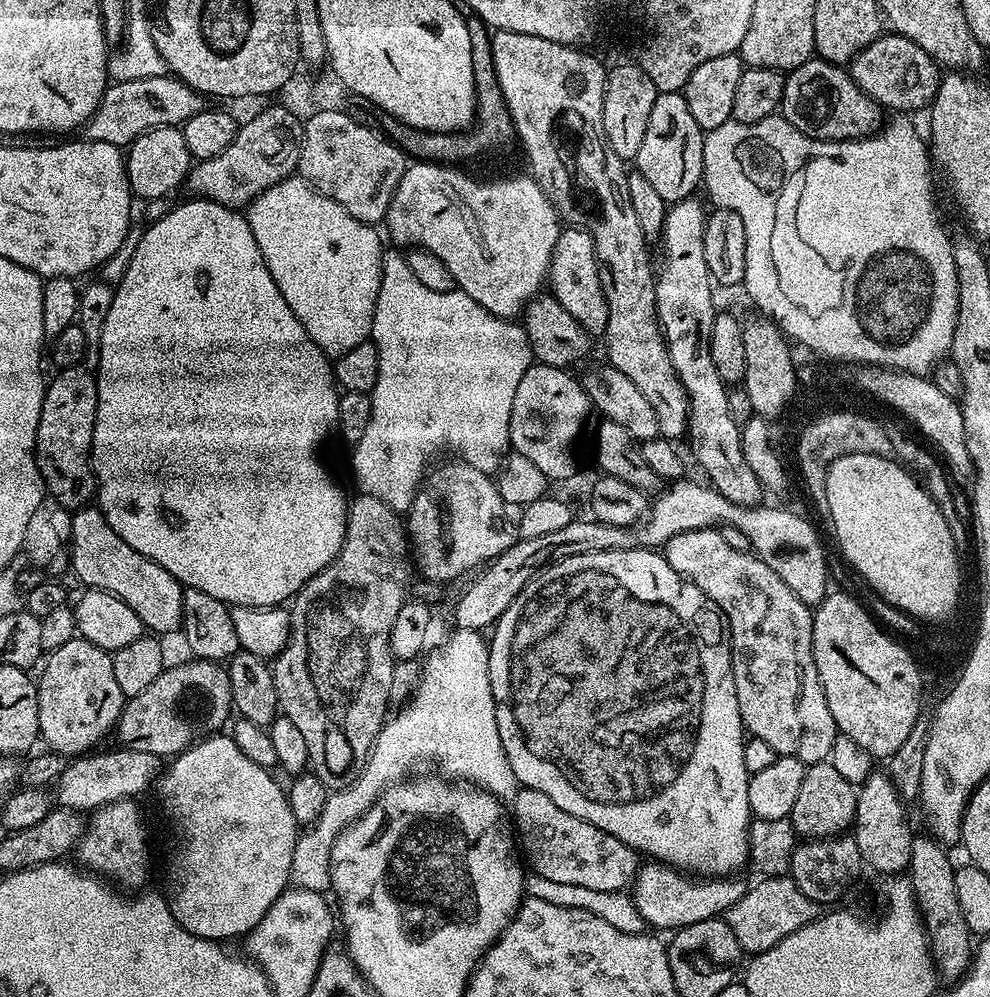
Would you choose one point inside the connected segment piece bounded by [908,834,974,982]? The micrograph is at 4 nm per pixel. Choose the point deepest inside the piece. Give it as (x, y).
(932, 880)

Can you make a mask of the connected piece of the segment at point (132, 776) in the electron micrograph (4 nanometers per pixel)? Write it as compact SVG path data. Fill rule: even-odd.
M116 746L113 752L104 752L105 750L96 750L91 754L85 754L79 758L73 759L67 766L66 770L62 772L60 776L57 777L54 783L54 800L57 805L61 808L71 808L73 812L79 812L81 814L91 813L93 810L100 807L102 804L113 804L114 802L118 802L119 800L130 800L133 798L140 798L140 795L143 794L144 791L147 790L148 787L153 787L154 781L157 779L158 773L162 768L162 760L161 757L155 756L152 753L138 753L132 752L130 749L126 747Z

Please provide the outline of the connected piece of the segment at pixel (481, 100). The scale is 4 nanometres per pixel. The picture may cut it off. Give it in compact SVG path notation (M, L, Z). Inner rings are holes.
M478 15L471 17L468 29L470 30L470 58L474 62L474 90L476 91L476 118L471 130L427 132L411 128L409 124L403 124L398 118L394 118L394 114L386 114L386 110L381 108L369 107L367 109L369 116L367 119L392 143L397 144L405 157L413 161L456 166L461 163L459 160L463 158L467 148L472 152L500 152L511 140L517 139L516 124L512 121L508 103L502 94L502 86L498 82L498 70L494 70L492 32L487 22Z

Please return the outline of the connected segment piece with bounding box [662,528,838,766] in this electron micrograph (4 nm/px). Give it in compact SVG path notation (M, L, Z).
M703 528L674 534L674 538L664 543L662 555L681 578L698 586L708 600L717 604L728 621L734 690L738 694L738 710L747 735L772 746L777 756L798 758L806 766L825 763L838 733L834 714L830 714L830 706L826 706L826 694L812 653L813 609L803 604L798 594L794 594L794 590L790 590L790 586L786 586L786 582L782 582L782 578L778 578L778 574L774 574L759 556L731 547L717 529Z

